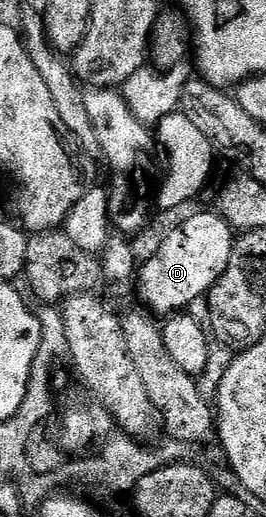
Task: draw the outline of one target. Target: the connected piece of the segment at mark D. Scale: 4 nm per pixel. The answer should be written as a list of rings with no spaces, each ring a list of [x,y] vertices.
[[[216,211],[192,214],[179,229],[172,230],[163,239],[162,246],[143,265],[141,262],[136,273],[141,304],[155,315],[174,315],[189,310],[189,305],[201,297],[203,300],[224,275],[235,240],[235,230]]]

